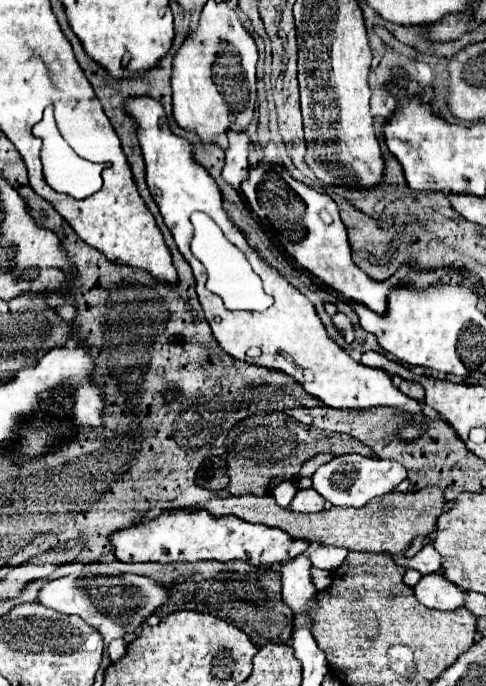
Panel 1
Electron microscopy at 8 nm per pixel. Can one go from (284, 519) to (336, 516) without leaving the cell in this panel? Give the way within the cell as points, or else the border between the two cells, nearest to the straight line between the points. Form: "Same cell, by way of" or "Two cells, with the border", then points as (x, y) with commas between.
Same cell, by way of (306, 526)

